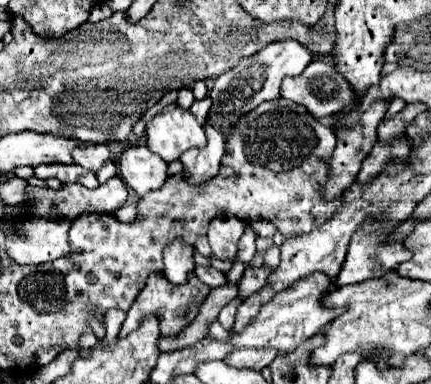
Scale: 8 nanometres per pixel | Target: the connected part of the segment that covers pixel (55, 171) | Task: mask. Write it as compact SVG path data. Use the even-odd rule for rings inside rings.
M43 164L35 166L37 178L57 178L61 184L83 184L87 188L97 188L99 182L93 172L87 172L85 168L79 168L77 164L65 166L65 164Z

